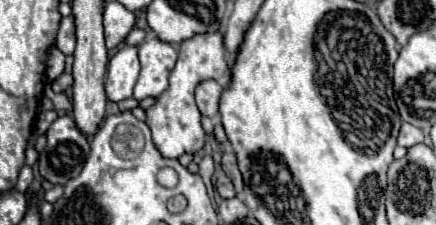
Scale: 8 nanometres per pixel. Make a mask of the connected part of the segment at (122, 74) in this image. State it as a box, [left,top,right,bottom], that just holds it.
[106,45,140,101]

